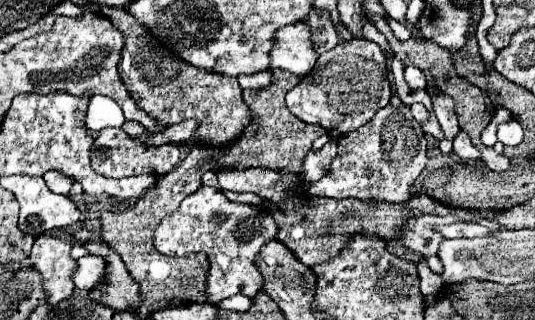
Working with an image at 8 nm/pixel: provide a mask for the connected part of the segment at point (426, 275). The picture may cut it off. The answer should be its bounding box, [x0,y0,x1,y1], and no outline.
[417,258,443,296]

